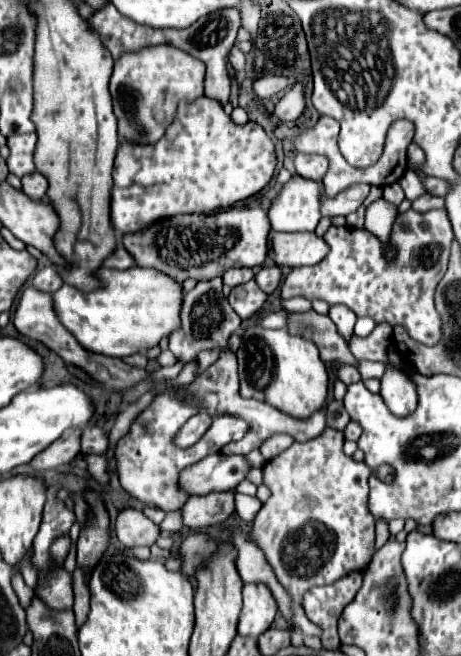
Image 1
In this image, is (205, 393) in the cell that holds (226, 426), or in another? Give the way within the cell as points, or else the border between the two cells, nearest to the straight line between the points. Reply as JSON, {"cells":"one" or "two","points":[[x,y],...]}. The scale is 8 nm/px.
{"cells":"two","points":[[192,446],[204,436],[217,416],[229,415],[242,418],[250,426],[247,434]]}

